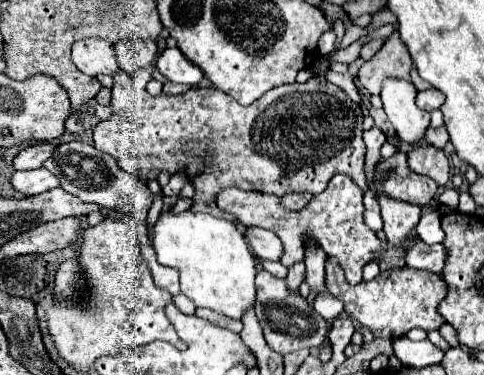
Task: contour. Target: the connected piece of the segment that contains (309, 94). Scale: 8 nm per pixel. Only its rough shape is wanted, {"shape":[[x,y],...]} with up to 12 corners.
{"shape":[[312,76],[250,106],[216,88],[144,94],[138,180],[318,194],[364,178],[364,114]]}

